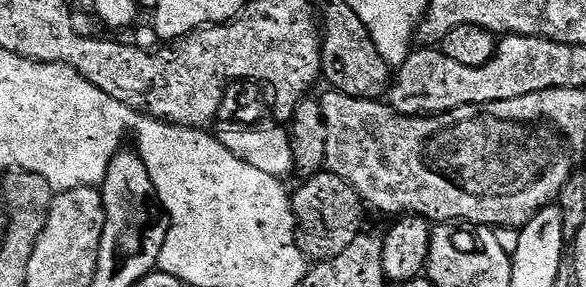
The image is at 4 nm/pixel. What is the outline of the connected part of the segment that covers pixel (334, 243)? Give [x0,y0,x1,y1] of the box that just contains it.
[291,169,366,261]

